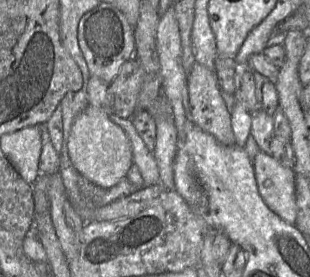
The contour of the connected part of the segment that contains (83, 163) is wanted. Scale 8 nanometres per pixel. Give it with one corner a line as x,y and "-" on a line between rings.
90,104
73,121
68,139
68,153
78,173
102,188
119,183
133,164
131,143
125,132
110,120
103,107

